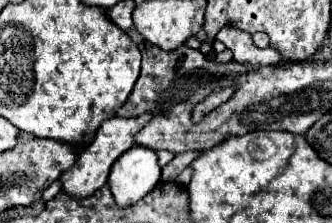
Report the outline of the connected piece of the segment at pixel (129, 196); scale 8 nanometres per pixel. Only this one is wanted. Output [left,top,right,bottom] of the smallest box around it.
[108,145,160,207]

